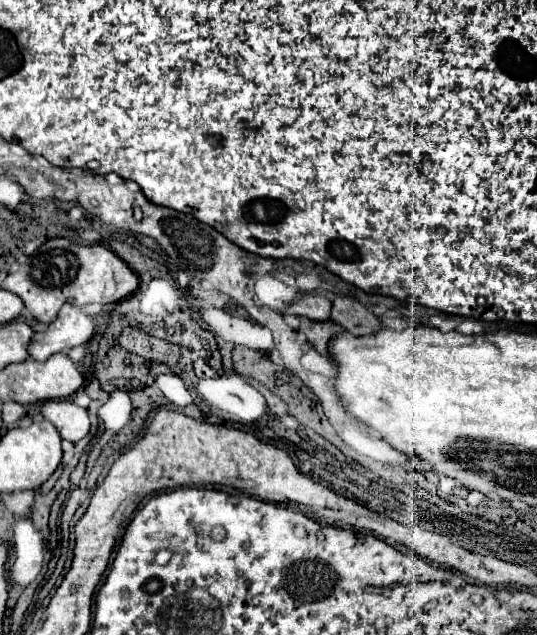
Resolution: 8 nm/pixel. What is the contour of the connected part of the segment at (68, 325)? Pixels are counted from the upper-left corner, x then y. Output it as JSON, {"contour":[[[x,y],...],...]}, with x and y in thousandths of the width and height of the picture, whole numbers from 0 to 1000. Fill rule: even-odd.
{"contour":[[[138,479],[112,485],[108,501],[89,510],[82,523],[67,523],[52,545],[52,554],[63,567],[89,567],[104,554],[123,554],[138,545],[164,539],[175,526],[171,501]]]}

